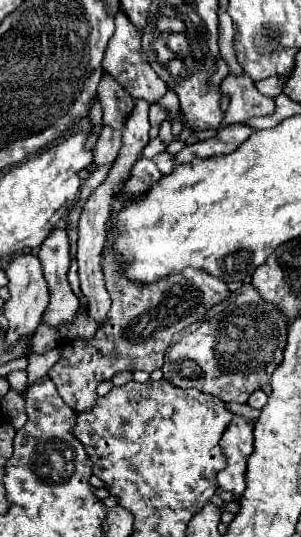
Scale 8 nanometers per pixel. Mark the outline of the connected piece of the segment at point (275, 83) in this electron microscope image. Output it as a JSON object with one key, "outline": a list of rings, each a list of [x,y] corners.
{"outline":[[[269,78],[265,82],[257,82],[257,90],[263,94],[263,96],[269,96],[269,98],[277,98],[281,94],[281,86],[285,84],[285,80],[281,78]]]}

